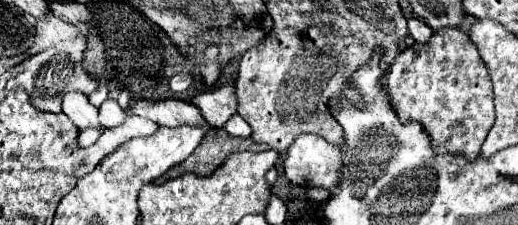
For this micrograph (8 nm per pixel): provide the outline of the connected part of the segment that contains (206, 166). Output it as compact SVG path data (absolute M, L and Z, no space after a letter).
M212 127L206 133L206 137L202 139L202 143L194 149L194 155L190 155L190 159L184 159L182 163L174 165L170 171L166 171L166 175L162 179L156 179L156 181L164 183L164 181L180 177L184 173L210 175L234 151L264 151L264 149L270 149L270 147L258 145L250 137L248 139L232 137L224 129Z

